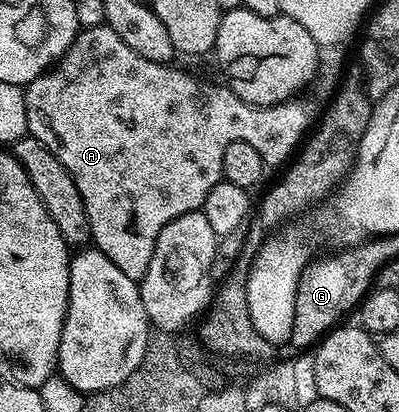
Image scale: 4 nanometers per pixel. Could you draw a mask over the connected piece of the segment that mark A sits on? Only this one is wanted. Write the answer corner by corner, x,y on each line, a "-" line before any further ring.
96,25
90,29
81,29
57,64
40,73
31,84
24,86
28,136
39,139
39,143
43,143
43,147
47,147
47,151
51,151
51,155
55,155
55,159
59,159
59,163
67,167
83,201
92,244
103,255
107,255
107,259
111,259
111,263
115,263
115,267
119,267
119,271
123,271
127,279
138,283
147,273
151,255
155,251
155,243
159,239
159,231
163,231
163,227
167,227
167,223
171,223
171,219
175,219
180,213
198,212
201,204
207,199
207,191
211,191
211,187
215,187
215,183
222,180
221,164
223,151
227,151
227,143
251,143
251,147
259,151
266,166
284,166
294,156
295,150
302,144
303,138
310,132
315,121
312,107
301,101
302,99
280,101
277,105
248,105
243,99
239,99
239,95
229,90
228,84
208,85
207,82
200,81
199,78
192,77
175,66
173,63
151,63
151,59
143,59
143,55
131,51
131,47
127,47
127,43
123,43
123,39
119,39
119,35
115,35
115,31
111,31
109,25

